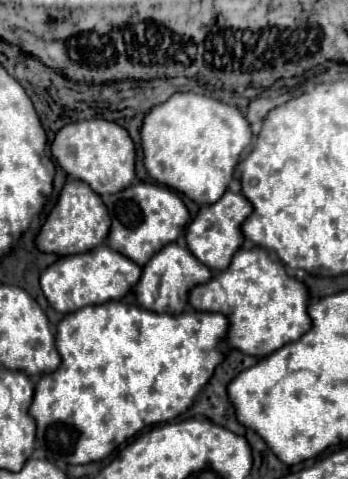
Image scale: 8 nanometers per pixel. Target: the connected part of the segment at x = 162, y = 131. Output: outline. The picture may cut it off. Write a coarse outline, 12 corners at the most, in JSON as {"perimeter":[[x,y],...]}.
{"perimeter":[[179,92],[145,116],[143,162],[201,206],[251,138],[235,106]]}

